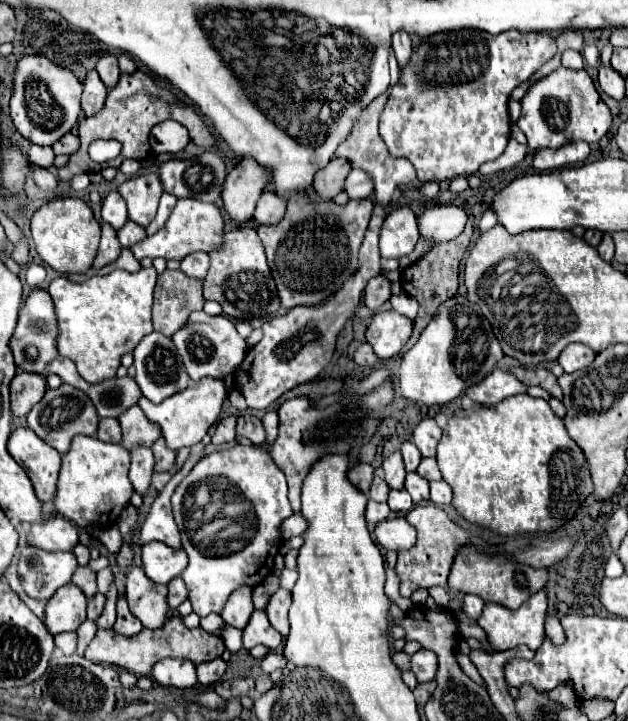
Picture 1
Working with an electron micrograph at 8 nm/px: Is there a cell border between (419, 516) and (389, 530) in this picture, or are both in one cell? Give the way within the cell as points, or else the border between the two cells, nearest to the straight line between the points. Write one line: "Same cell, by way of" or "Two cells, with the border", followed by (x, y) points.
Two cells, with the border (398, 553), (409, 550), (417, 541), (417, 531), (407, 522), (404, 515)

